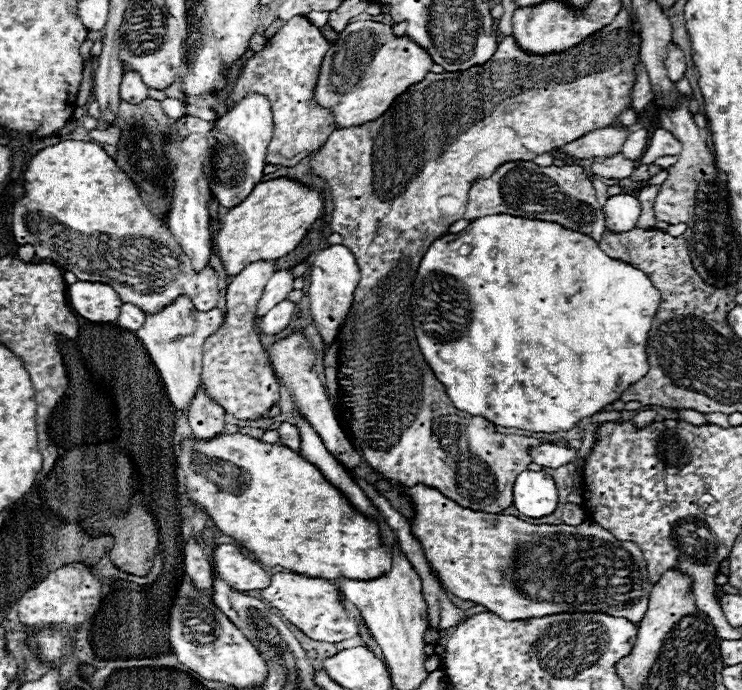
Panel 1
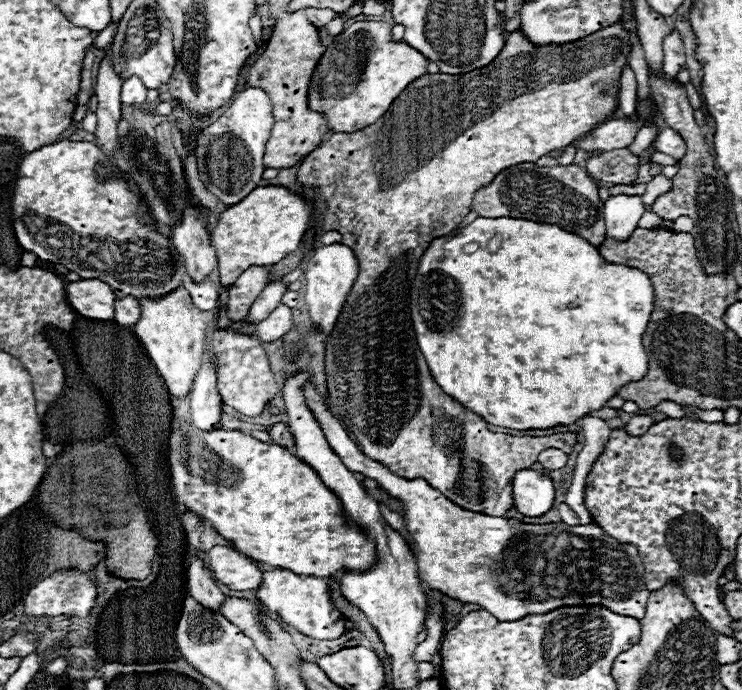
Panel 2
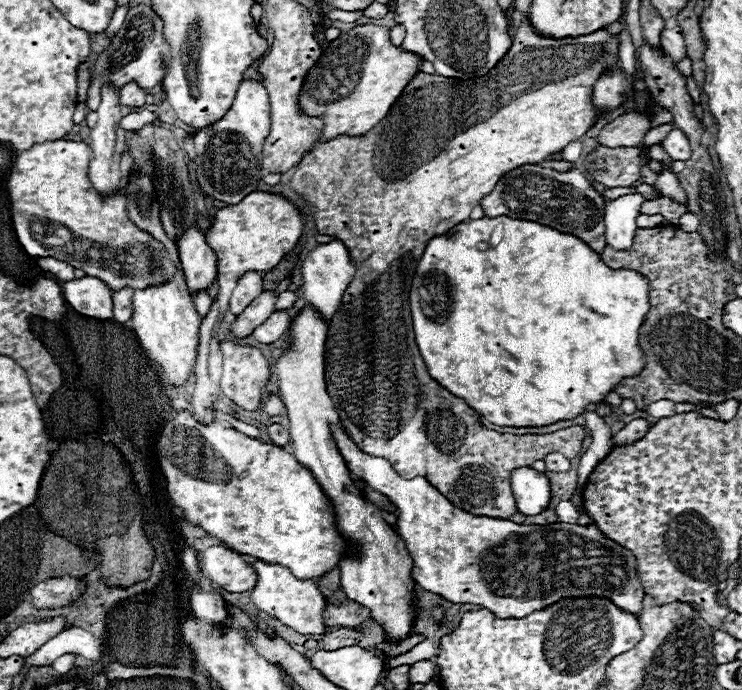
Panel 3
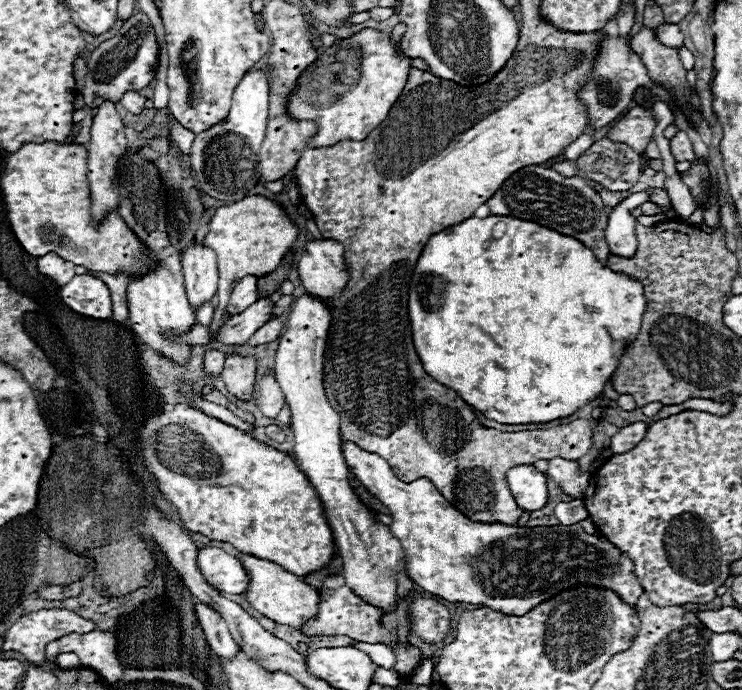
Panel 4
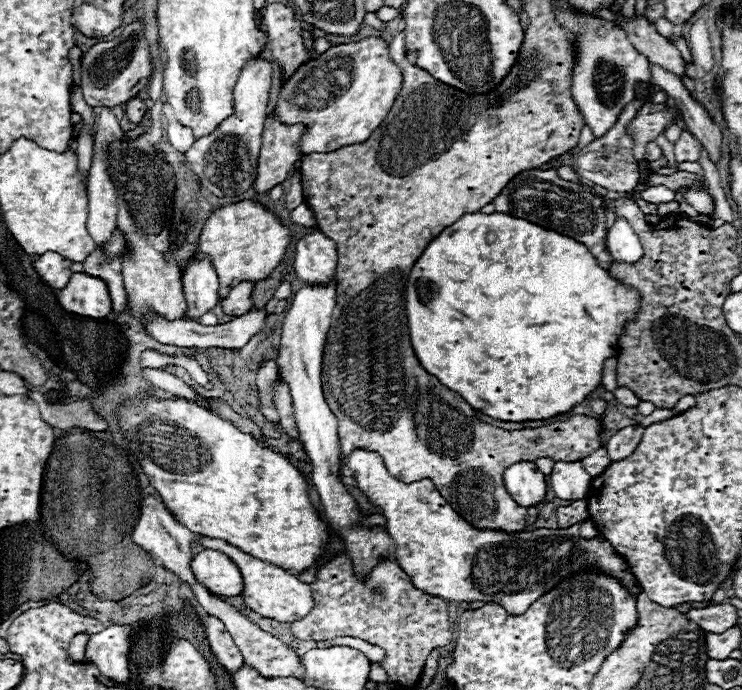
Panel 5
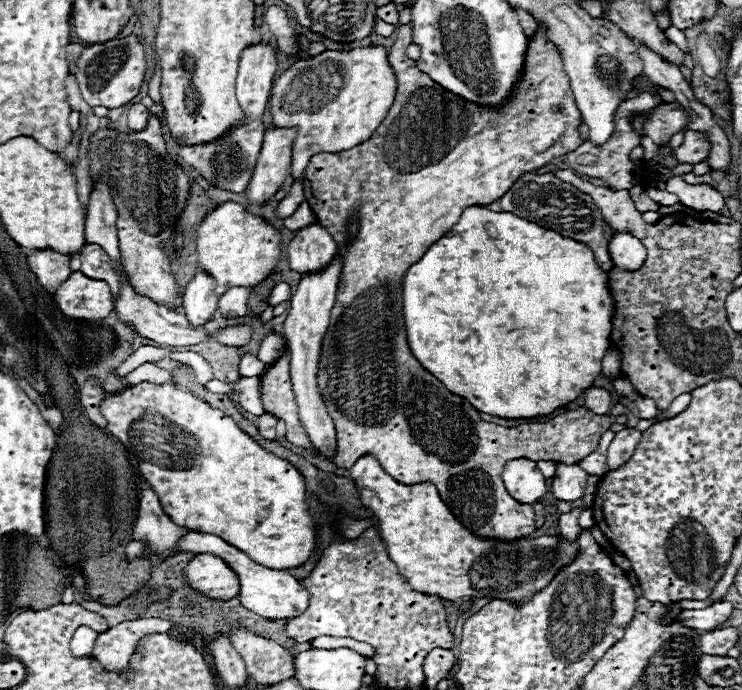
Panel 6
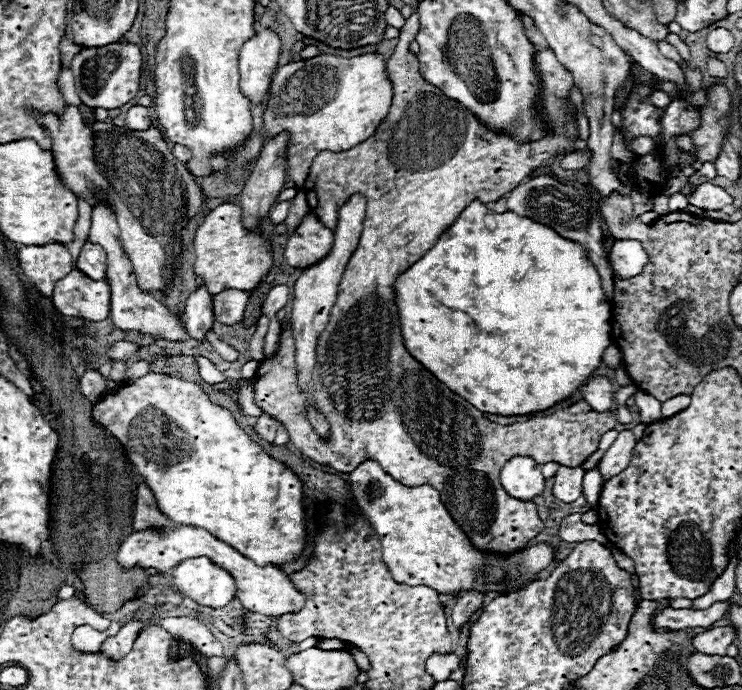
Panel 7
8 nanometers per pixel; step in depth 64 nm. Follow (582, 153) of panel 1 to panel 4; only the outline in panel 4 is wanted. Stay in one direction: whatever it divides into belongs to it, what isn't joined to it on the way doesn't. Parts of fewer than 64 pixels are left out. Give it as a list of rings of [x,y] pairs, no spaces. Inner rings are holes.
[[[636,106],[626,116],[618,118],[618,122],[614,122],[614,126],[608,130],[608,138],[626,142],[628,146],[636,148],[636,152],[640,152],[642,156],[648,142],[654,136],[654,128],[656,128],[656,120],[652,110],[644,106]]]

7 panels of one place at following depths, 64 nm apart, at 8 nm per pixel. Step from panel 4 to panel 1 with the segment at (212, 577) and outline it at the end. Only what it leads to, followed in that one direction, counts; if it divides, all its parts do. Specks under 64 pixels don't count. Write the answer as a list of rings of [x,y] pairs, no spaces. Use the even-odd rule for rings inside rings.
[[[220,544],[214,548],[214,570],[230,586],[242,592],[262,590],[270,584],[270,574],[252,558],[246,558],[238,546]]]

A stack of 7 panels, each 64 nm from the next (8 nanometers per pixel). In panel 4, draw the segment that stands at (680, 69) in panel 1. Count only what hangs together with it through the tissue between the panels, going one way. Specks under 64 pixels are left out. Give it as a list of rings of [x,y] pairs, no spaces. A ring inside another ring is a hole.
[[[662,22],[658,26],[658,38],[664,46],[670,46],[670,48],[680,48],[684,44],[684,36],[680,32],[680,28],[676,24],[668,24],[668,22]]]

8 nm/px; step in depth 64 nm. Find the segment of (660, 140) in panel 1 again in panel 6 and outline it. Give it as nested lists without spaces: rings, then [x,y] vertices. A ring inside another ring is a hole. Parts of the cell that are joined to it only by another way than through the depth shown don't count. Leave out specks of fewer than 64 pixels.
[[[684,132],[684,144],[680,148],[674,148],[674,154],[678,162],[698,164],[704,162],[710,156],[712,144],[702,132]]]

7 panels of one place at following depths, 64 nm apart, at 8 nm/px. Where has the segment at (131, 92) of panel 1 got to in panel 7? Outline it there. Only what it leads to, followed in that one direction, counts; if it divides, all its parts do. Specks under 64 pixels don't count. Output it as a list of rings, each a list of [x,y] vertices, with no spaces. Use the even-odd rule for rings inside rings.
[[[132,106],[126,114],[126,126],[130,130],[144,130],[144,128],[150,128],[152,120],[150,120],[150,114],[148,114],[148,108],[144,106]]]

